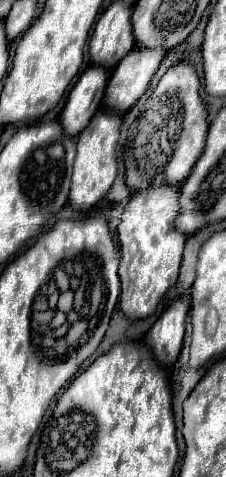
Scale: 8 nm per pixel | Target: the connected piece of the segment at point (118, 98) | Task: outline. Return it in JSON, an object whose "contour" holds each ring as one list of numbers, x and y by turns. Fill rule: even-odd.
{"contour":[[134,48,128,52,110,76,104,104,112,112,128,112,130,106,148,90,148,84,164,58,162,50]]}

